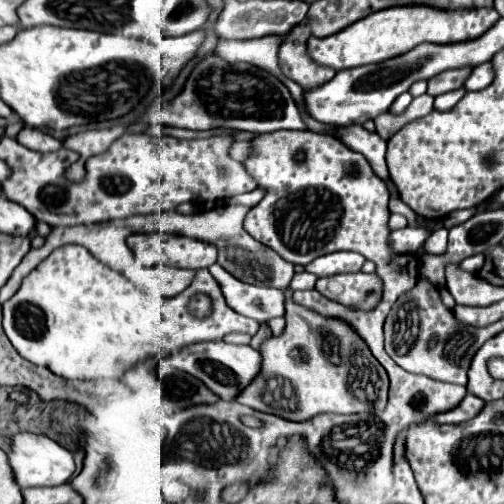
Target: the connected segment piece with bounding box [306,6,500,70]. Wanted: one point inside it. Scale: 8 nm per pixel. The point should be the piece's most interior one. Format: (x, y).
(391, 32)

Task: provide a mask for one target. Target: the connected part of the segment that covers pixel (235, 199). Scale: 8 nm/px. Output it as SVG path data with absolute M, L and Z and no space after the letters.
M256 188L254 192L244 192L244 194L232 196L232 198L230 198L230 200L226 200L226 202L228 202L228 204L242 204L242 206L252 208L252 206L256 206L256 204L262 200L262 196L264 196L264 190Z

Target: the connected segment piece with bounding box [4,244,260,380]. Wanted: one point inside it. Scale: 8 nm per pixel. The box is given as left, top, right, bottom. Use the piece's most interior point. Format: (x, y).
(82, 320)

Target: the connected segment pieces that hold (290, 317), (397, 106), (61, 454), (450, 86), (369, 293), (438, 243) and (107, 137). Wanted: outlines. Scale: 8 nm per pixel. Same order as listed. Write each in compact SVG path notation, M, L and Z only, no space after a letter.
M290 294L286 298L284 318L284 334L272 336L262 344L262 370L258 378L240 392L236 402L294 422L306 422L324 412L356 414L382 412L386 408L388 374L372 356L364 340L360 336L350 336L350 326L340 320L322 318L320 314L294 304Z
M406 92L406 94L398 96L398 100L396 100L396 102L394 102L392 106L390 106L390 110L388 110L388 112L390 112L390 114L396 114L396 116L398 116L398 114L402 114L402 112L404 112L404 110L408 108L408 104L410 104L410 102L412 102L412 96L410 96L410 94Z
M16 434L12 438L12 452L8 454L12 472L20 488L30 488L30 486L58 486L64 484L72 478L74 474L74 458L72 454L56 444L54 440L46 436L36 436L36 434Z
M456 68L456 70L446 70L446 72L430 78L428 80L428 94L438 96L438 94L444 94L450 90L464 88L464 82L472 70L474 68Z
M338 274L318 278L316 290L354 310L374 310L382 298L382 278L378 274Z
M442 227L433 232L424 243L424 252L426 254L440 254L446 251L448 241L448 230Z
M114 126L108 130L88 130L64 140L64 148L78 152L82 158L90 158L106 152L106 148L126 132L126 126Z

